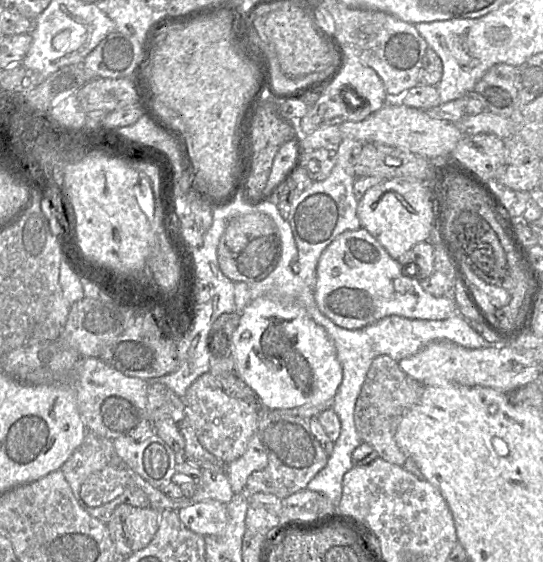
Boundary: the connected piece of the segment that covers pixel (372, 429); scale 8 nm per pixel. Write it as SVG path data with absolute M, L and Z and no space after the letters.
M386 355L378 356L367 372L354 410L354 423L362 442L373 447L378 458L400 466L417 477L422 477L421 472L410 455L396 442L395 432L405 413L420 401L424 390L425 386L400 368L399 361Z

